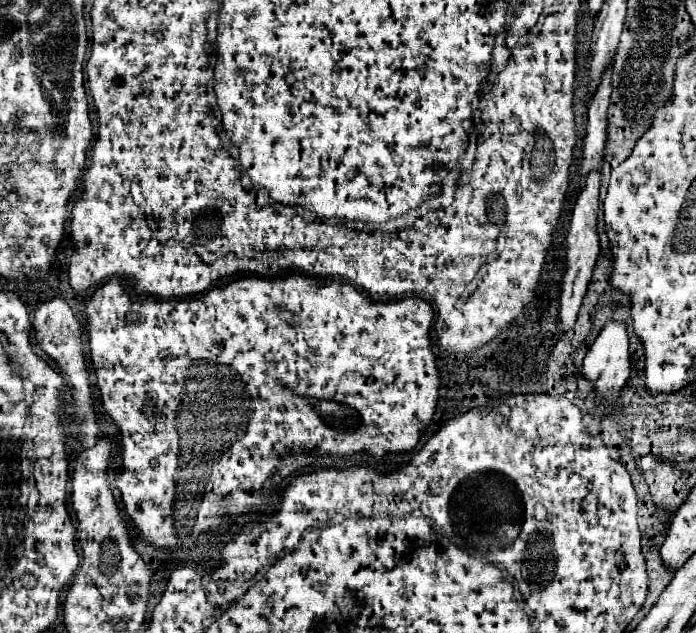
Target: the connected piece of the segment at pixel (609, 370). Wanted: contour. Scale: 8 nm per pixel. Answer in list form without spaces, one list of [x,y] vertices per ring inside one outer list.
[[[607,321],[591,345],[591,351],[587,353],[583,361],[583,375],[593,381],[593,387],[599,395],[599,399],[617,399],[621,387],[627,383],[631,373],[631,361],[629,361],[629,337],[627,337],[627,325],[623,321]]]

